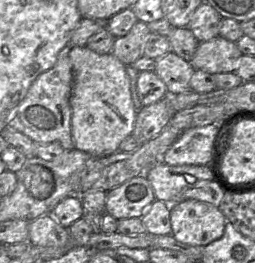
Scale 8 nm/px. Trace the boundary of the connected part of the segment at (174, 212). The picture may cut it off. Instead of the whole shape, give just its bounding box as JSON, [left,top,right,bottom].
[170,199,226,247]

